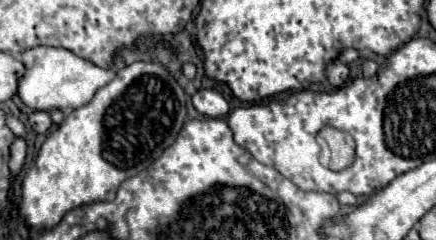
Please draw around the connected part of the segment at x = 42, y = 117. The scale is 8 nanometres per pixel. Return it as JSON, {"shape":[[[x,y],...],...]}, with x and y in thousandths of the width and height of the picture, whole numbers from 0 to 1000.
{"shape":[[[80,458],[80,467],[67,475],[67,517],[71,517],[71,533],[76,533],[85,558],[103,558],[103,550],[117,533],[117,483],[112,483],[112,467]]]}

